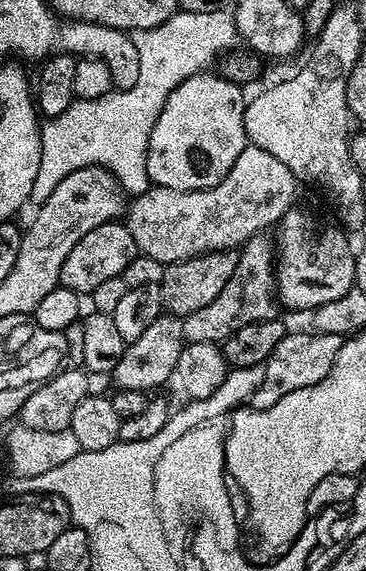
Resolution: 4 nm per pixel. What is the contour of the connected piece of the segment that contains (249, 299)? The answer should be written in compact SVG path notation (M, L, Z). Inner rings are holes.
M266 232L258 233L243 243L238 250L236 268L228 284L224 284L224 292L220 292L212 304L182 319L187 343L221 344L228 336L244 328L244 324L256 324L260 320L275 317L276 310L270 307L270 298L272 302L272 283L276 278L276 246L271 235L270 238L268 235Z

